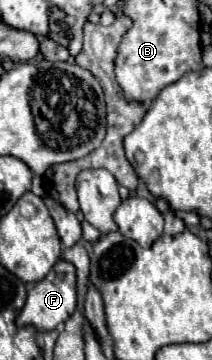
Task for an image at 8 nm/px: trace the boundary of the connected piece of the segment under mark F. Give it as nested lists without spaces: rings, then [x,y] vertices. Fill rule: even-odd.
[[[60,259],[52,271],[38,283],[34,283],[28,291],[28,299],[24,309],[20,311],[16,323],[20,327],[34,325],[38,331],[52,331],[60,327],[76,309],[76,267],[64,259]]]

